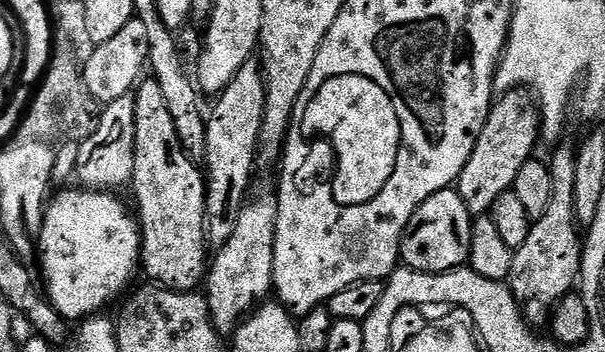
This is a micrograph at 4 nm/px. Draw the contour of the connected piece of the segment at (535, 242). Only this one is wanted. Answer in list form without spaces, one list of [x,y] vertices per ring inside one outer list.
[[[572,147],[559,148],[552,154],[549,167],[553,178],[553,202],[549,202],[549,210],[532,223],[529,238],[525,238],[525,243],[513,252],[509,287],[519,304],[519,313],[532,326],[546,325],[550,321],[555,307],[566,296],[572,295],[574,288],[571,287],[574,284],[576,287],[581,276],[585,240],[573,210],[575,153],[576,149]]]

